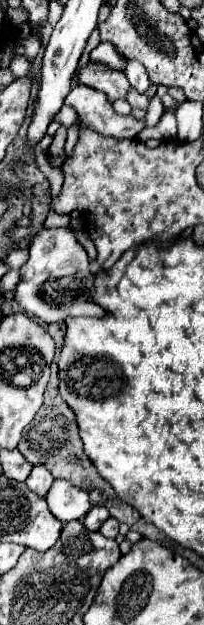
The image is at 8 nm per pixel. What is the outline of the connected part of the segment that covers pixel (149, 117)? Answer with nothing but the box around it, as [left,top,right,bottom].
[146,97,164,125]

